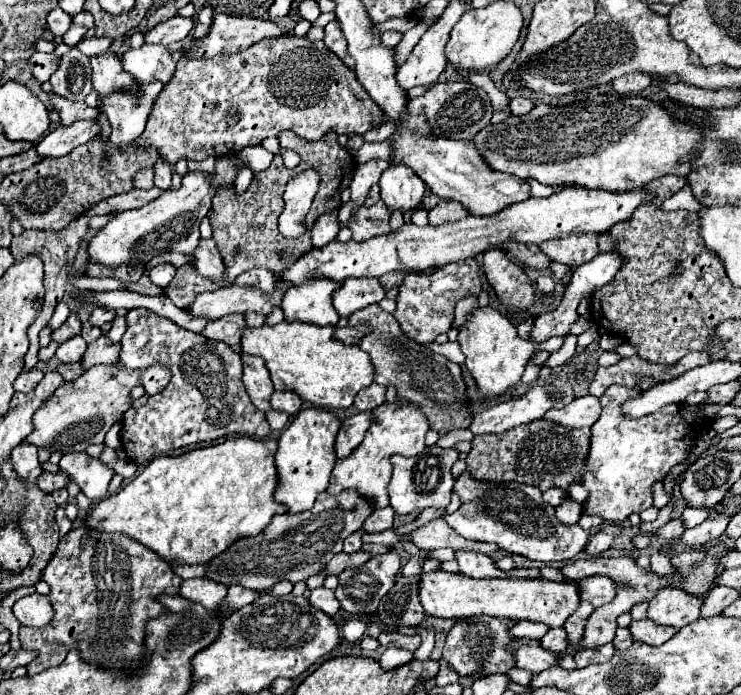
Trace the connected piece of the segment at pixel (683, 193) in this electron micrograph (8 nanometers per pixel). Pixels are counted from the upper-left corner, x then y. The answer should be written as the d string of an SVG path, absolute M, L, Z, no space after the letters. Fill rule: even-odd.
M684 186L682 190L678 190L674 196L670 196L668 200L664 200L664 204L662 204L664 212L672 212L672 210L680 210L680 208L688 210L688 212L700 212L704 206L700 206L696 202L696 198L692 196L690 188Z

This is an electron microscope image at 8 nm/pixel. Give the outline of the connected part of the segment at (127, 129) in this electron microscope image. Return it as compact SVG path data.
M160 82L138 84L136 96L132 96L132 92L112 92L112 96L100 98L98 108L108 116L108 122L112 126L110 132L112 144L116 146L134 144L134 140L144 132L146 118L162 86L164 84Z

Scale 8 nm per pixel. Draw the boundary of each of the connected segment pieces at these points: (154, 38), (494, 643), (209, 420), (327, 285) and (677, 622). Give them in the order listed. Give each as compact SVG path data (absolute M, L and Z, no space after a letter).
M174 16L158 26L154 26L150 32L146 32L146 42L148 44L174 44L174 42L182 42L190 30L194 28L194 20L192 18L182 18L182 16Z
M490 616L460 618L448 632L442 656L458 672L458 676L486 678L490 674L508 672L510 668L514 668L514 662L516 662L512 648L510 648L510 642L514 640L514 636L508 632L514 624L516 624L516 620L490 618Z
M132 308L126 314L128 330L122 338L122 350L120 350L120 362L126 368L146 368L156 362L166 364L172 372L170 384L156 396L152 396L144 406L132 408L122 418L122 448L128 454L128 460L136 466L142 466L150 462L156 456L162 456L166 452L172 452L176 448L194 444L194 442L206 442L216 440L222 436L250 436L250 438L266 438L270 434L270 426L264 418L264 414L250 402L246 388L242 384L242 358L236 350L232 350L224 342L208 340L202 334L184 330L176 326L172 320L162 318L146 308Z
M316 280L316 284L300 284L300 286L288 288L282 300L284 318L288 322L302 320L308 324L318 324L318 326L336 326L340 320L332 304L332 292L336 292L336 288L340 288L340 284L332 284L332 280Z
M662 588L648 604L648 618L680 630L700 618L700 604L700 598L688 596L678 588Z

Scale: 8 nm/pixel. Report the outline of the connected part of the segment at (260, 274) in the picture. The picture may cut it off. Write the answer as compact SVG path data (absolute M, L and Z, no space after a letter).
M250 268L248 272L238 276L236 284L238 286L256 286L256 288L264 290L266 294L272 294L274 286L276 286L276 276L266 268Z

